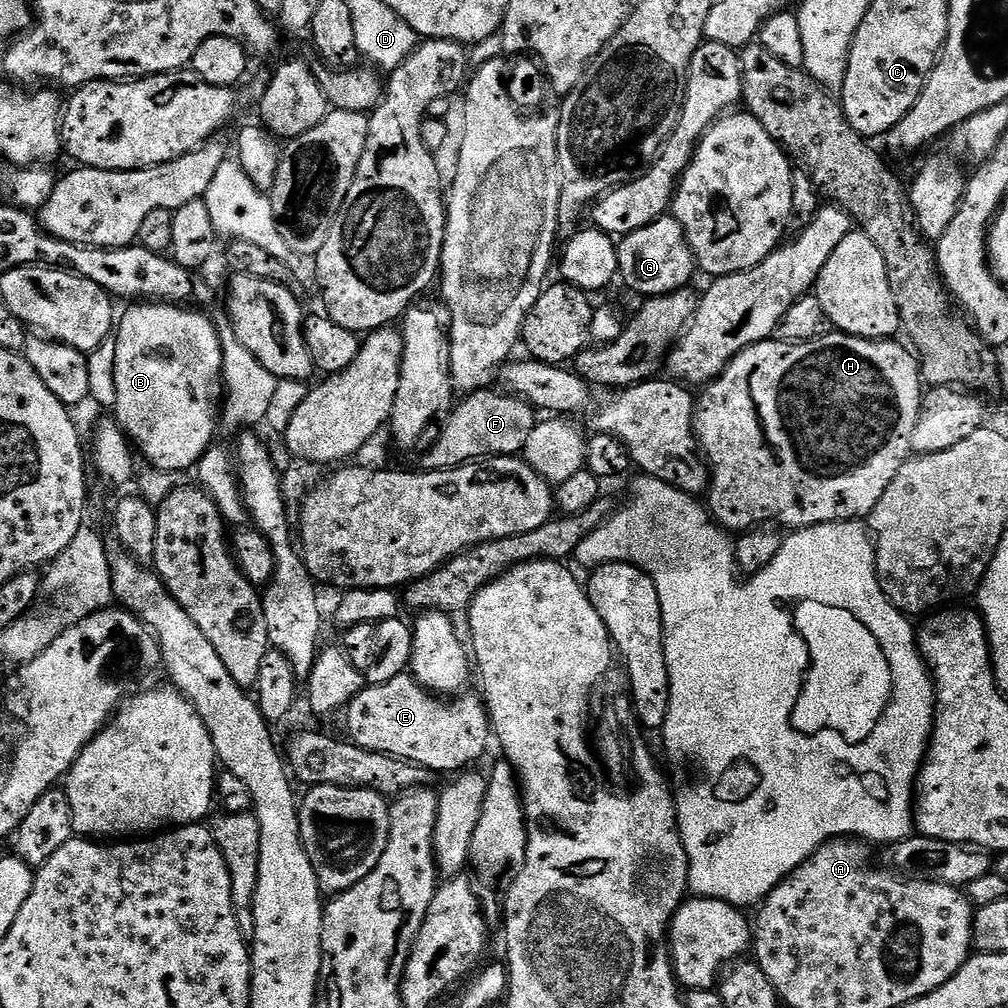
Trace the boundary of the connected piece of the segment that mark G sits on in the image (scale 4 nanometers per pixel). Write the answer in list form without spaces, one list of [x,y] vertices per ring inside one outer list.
[[[665,214],[659,216],[650,226],[642,226],[642,230],[634,230],[623,237],[618,244],[618,262],[620,263],[621,281],[625,280],[636,292],[641,292],[641,297],[661,296],[677,292],[679,288],[689,287],[693,282],[692,275],[697,275],[696,257],[692,255],[692,248],[688,239],[684,237],[682,226],[676,221],[675,216]]]

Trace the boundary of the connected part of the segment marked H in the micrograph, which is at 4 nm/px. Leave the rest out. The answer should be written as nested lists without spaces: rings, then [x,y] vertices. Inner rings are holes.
[[[829,330],[822,338],[801,344],[787,344],[784,340],[775,338],[763,340],[739,352],[721,376],[717,376],[701,391],[704,393],[696,400],[696,417],[692,420],[692,428],[696,432],[696,443],[700,445],[701,453],[710,469],[706,507],[721,528],[732,534],[743,534],[757,526],[775,522],[781,529],[799,530],[826,522],[863,521],[868,517],[874,506],[878,506],[878,498],[886,494],[886,486],[894,482],[894,474],[898,474],[898,470],[902,470],[902,466],[913,455],[914,422],[918,422],[922,399],[919,359],[907,347],[904,349],[902,345],[895,344],[896,342],[892,338],[867,340],[835,330]]]

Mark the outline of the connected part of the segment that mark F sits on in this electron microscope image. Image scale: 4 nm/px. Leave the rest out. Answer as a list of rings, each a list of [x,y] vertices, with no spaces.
[[[507,390],[492,391],[469,392],[461,399],[464,400],[461,404],[459,401],[447,413],[445,420],[448,421],[439,425],[440,433],[437,434],[432,449],[424,456],[423,467],[427,471],[457,468],[490,456],[515,456],[523,453],[526,442],[538,423],[537,409]]]

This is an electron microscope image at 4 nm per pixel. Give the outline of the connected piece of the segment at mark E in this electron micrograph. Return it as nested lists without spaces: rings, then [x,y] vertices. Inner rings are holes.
[[[411,674],[390,678],[390,682],[385,684],[368,684],[348,703],[343,713],[347,739],[366,750],[374,750],[399,760],[409,760],[412,764],[428,768],[433,774],[459,774],[475,765],[472,763],[488,748],[488,736],[490,740],[490,719],[484,700],[479,695],[466,695],[457,695],[451,701],[453,704],[447,704],[447,699],[428,691]]]

